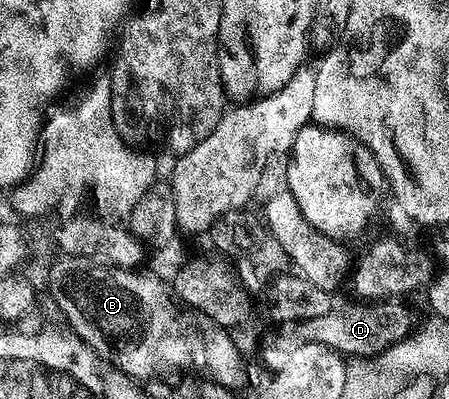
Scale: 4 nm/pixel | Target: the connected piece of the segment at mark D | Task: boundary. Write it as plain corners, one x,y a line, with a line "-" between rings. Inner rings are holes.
355,302
333,306
325,315
314,316
301,322
301,340
328,345
348,357
368,357
388,349
413,330
412,313
406,306
396,305
400,303

